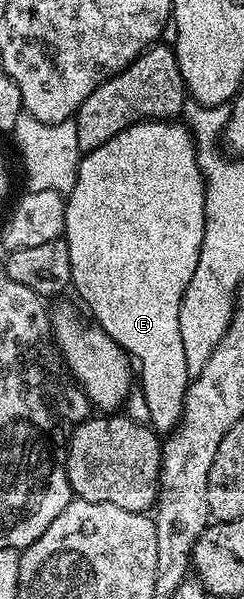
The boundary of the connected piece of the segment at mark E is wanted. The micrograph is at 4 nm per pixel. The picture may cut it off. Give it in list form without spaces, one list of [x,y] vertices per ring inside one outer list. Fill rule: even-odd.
[[[145,120],[142,124],[134,124],[121,130],[121,134],[109,138],[105,146],[97,146],[97,150],[86,153],[80,159],[77,182],[73,190],[66,193],[65,199],[67,209],[65,210],[63,236],[69,246],[71,288],[83,299],[82,307],[89,313],[90,319],[98,324],[101,330],[105,330],[105,334],[109,334],[109,338],[113,338],[117,346],[125,349],[137,365],[137,384],[145,398],[145,406],[149,406],[150,427],[159,434],[174,433],[175,427],[183,416],[187,386],[193,379],[185,366],[185,346],[181,343],[181,318],[179,317],[181,298],[185,294],[185,286],[189,286],[189,278],[193,278],[193,270],[197,270],[197,258],[201,254],[201,238],[205,234],[205,182],[203,172],[199,169],[195,140],[190,130],[187,129],[186,124],[170,120]]]

